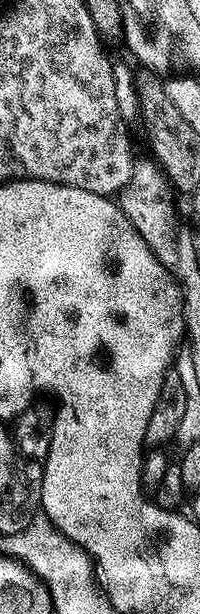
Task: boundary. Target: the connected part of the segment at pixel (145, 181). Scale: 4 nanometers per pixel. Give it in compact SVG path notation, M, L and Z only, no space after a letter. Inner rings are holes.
M136 159L131 165L131 177L118 193L117 203L119 209L133 222L137 234L145 238L145 246L153 250L156 258L162 264L174 266L177 262L177 220L175 220L175 200L173 189L163 174L163 169L155 163L154 159Z

